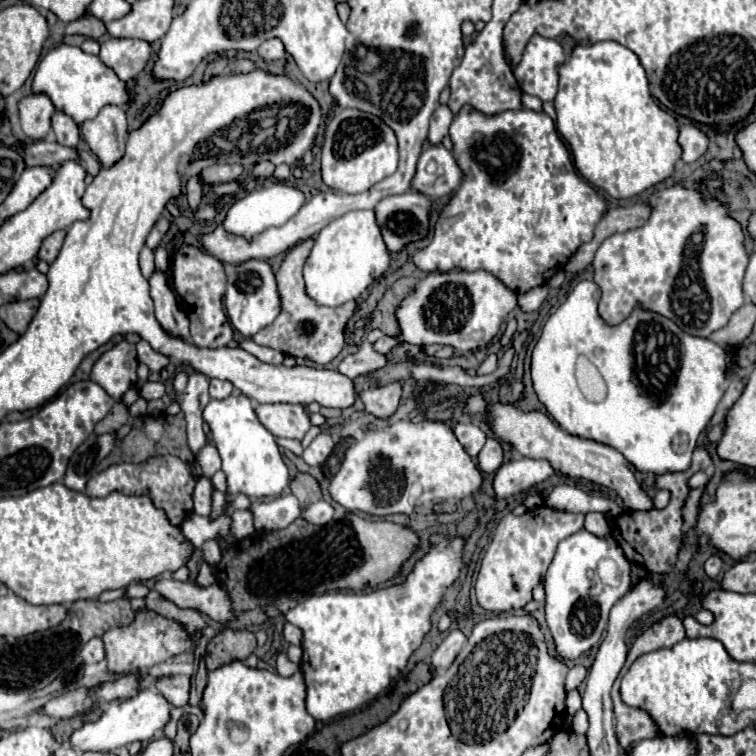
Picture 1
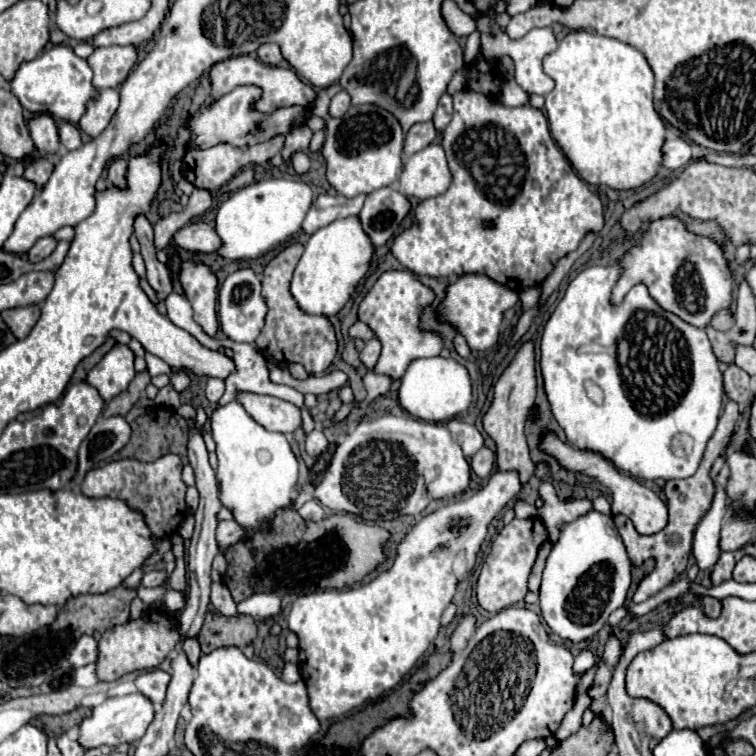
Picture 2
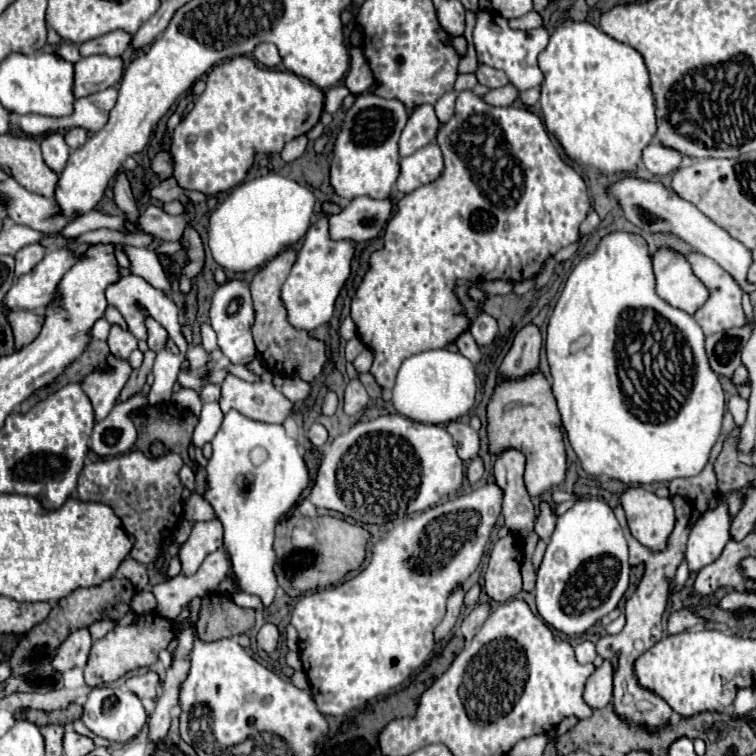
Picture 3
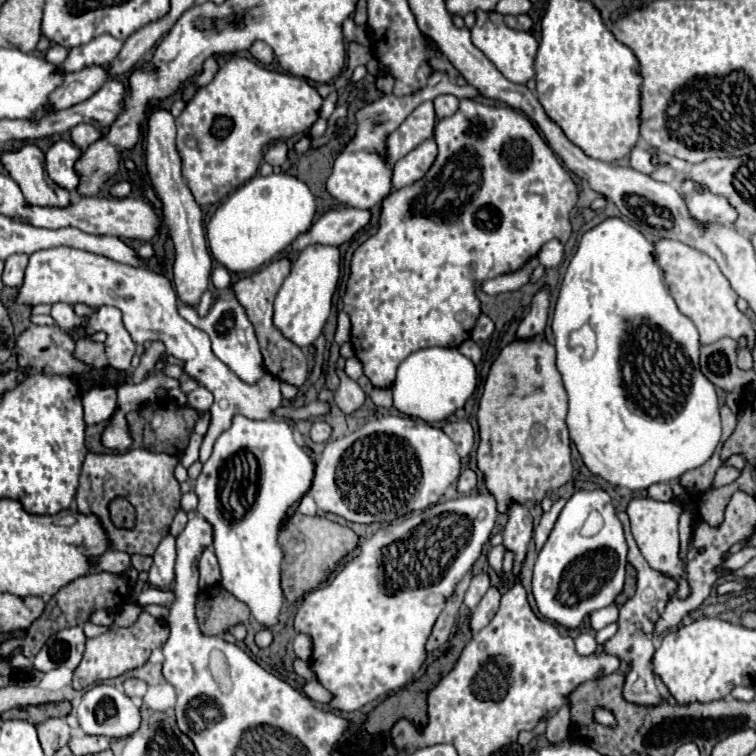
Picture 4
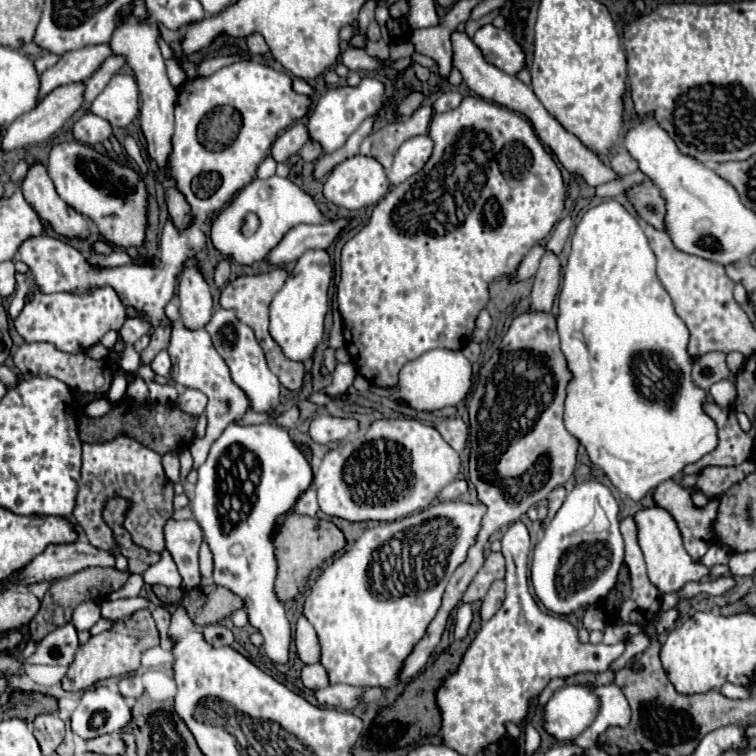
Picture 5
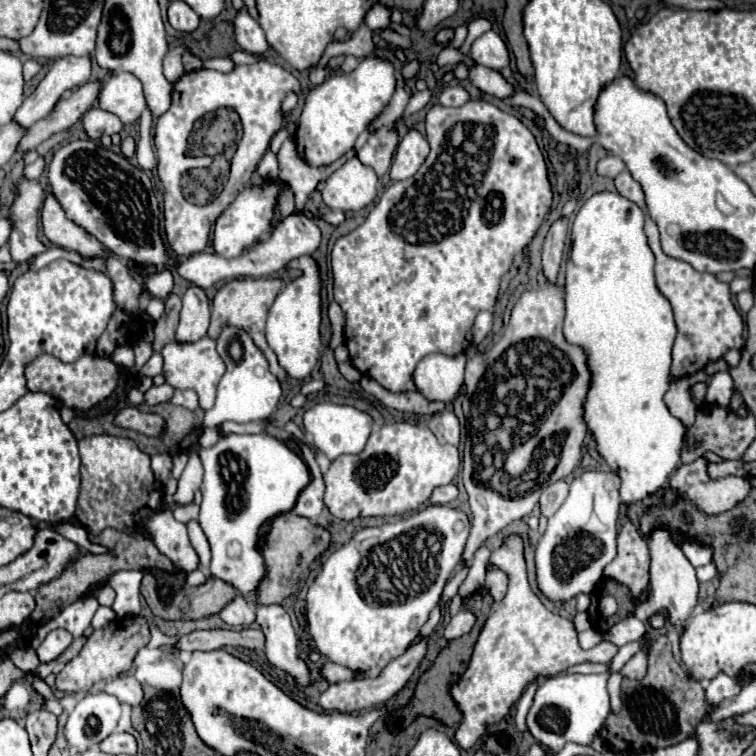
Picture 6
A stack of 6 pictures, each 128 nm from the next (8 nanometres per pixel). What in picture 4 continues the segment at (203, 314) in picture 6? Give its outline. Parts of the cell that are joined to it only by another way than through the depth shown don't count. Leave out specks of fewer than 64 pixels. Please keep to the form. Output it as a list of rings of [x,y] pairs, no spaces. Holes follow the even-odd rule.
[[[152,108],[148,114],[148,136],[146,136],[146,166],[148,176],[158,192],[162,204],[164,204],[164,222],[168,224],[174,250],[176,250],[176,262],[174,262],[174,286],[176,294],[182,302],[196,306],[202,292],[208,286],[210,272],[212,272],[212,258],[208,254],[204,230],[202,230],[202,212],[196,204],[190,188],[186,186],[186,180],[180,174],[180,156],[176,152],[176,124],[170,112],[162,108]]]

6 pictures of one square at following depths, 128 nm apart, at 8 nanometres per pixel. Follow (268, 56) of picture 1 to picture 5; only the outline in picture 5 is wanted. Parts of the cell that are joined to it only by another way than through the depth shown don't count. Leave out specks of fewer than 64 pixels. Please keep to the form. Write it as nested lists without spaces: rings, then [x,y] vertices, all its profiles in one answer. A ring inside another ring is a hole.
[[[252,34],[246,38],[246,44],[248,44],[248,50],[252,54],[266,54],[268,52],[268,44],[264,42],[264,38],[260,34]]]

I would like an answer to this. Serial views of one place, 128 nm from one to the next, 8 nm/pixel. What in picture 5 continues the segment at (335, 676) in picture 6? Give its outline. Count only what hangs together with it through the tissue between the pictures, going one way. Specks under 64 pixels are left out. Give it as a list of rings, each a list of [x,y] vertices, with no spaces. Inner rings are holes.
[[[308,664],[308,666],[304,666],[302,668],[302,682],[310,690],[324,688],[328,684],[328,676],[326,676],[326,670],[322,668],[322,664]]]

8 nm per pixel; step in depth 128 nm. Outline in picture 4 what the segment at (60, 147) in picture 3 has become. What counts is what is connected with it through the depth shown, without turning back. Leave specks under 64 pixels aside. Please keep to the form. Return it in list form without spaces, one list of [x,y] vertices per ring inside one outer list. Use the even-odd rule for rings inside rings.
[[[58,140],[46,152],[46,172],[48,176],[66,190],[76,190],[78,176],[74,172],[74,162],[80,158],[80,150],[72,142]]]

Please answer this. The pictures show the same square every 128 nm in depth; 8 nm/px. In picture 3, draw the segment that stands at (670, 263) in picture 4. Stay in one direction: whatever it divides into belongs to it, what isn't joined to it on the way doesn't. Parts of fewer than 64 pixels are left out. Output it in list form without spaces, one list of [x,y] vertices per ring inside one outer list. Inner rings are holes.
[[[686,254],[686,258],[690,260],[694,274],[710,288],[708,302],[694,314],[694,320],[698,320],[704,334],[708,336],[708,334],[714,334],[720,330],[742,326],[746,316],[742,310],[742,288],[736,284],[736,280],[732,280],[732,276],[728,276],[728,272],[724,272],[724,268],[720,268],[720,264],[716,264],[714,260],[710,260],[704,254]]]

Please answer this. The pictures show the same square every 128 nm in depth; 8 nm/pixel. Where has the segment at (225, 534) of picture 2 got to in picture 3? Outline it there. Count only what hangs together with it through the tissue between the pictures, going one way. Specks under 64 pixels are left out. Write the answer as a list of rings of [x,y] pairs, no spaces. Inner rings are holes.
[[[220,520],[196,522],[188,542],[180,548],[180,554],[178,554],[182,560],[184,574],[196,574],[202,560],[210,552],[222,548],[222,542],[224,542],[224,528]]]

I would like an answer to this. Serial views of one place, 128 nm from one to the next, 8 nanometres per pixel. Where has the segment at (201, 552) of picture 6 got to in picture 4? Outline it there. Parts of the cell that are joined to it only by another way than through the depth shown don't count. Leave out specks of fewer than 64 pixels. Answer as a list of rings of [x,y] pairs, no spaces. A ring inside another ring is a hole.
[[[206,548],[202,558],[199,559],[198,570],[200,572],[200,588],[220,584],[220,566],[214,554],[214,548]]]

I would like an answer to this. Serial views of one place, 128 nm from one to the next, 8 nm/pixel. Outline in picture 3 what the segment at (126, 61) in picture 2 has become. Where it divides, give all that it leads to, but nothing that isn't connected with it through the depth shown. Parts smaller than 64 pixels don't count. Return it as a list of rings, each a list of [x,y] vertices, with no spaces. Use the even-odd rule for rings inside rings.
[[[88,56],[74,64],[74,72],[74,96],[82,98],[118,84],[124,72],[124,60],[110,56]]]

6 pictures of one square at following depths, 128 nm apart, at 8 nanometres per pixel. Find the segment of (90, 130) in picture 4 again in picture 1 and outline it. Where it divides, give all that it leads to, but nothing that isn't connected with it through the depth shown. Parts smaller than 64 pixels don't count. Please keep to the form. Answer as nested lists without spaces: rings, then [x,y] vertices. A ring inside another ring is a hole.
[[[54,112],[52,130],[56,134],[58,144],[62,144],[62,146],[76,146],[78,140],[80,140],[78,124],[64,112]]]

